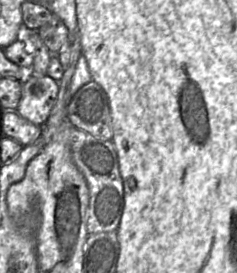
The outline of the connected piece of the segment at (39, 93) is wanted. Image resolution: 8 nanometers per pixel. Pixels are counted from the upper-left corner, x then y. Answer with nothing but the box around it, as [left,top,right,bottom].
[16,70,58,126]

